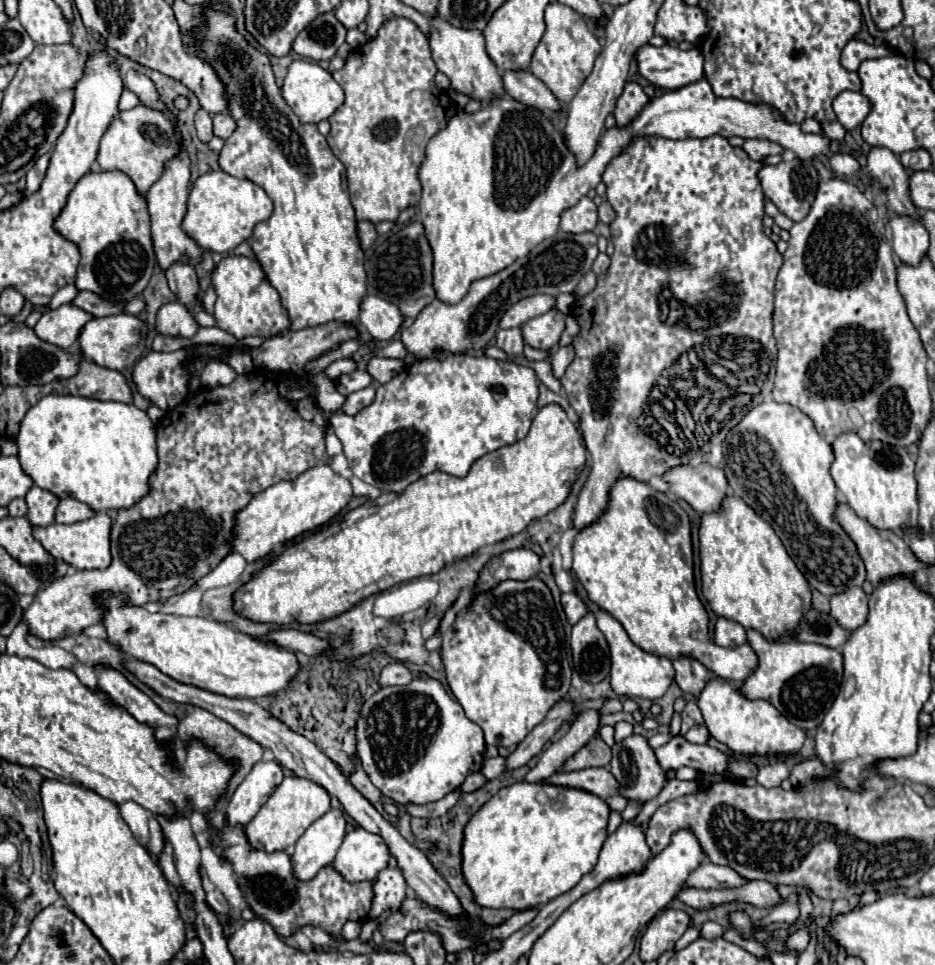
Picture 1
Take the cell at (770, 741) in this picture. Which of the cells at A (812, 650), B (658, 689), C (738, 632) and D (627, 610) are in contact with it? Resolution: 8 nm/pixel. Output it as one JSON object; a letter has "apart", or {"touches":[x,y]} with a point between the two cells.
{"A":{"touches":[773,707]},"B":"apart","C":"apart","D":{"touches":[725,681]}}

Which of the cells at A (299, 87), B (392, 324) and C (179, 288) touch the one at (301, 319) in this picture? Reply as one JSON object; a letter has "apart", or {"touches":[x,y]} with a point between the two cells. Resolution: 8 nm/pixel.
{"A":{"touches":[292,109]},"B":{"touches":[359,309]},"C":"apart"}

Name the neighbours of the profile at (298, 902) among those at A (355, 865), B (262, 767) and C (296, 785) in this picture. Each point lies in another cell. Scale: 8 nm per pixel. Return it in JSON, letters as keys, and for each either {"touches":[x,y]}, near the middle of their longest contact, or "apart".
{"A":{"touches":[345,879]},"B":{"touches":[232,825]},"C":{"touches":[258,848]}}

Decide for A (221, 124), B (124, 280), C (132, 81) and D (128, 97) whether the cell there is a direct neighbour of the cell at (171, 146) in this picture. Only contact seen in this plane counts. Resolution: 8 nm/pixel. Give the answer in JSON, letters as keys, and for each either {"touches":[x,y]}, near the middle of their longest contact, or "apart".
{"A":"apart","B":{"touches":[127,177]},"C":{"touches":[155,109]},"D":{"touches":[131,108]}}

